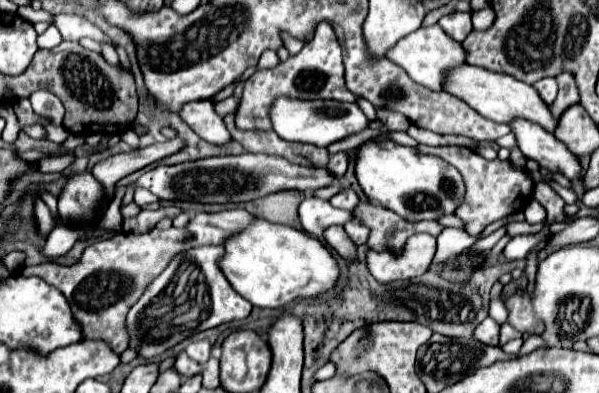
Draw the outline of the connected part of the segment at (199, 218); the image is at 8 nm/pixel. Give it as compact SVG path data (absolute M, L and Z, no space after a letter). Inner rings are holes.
M225 209L219 213L197 213L185 229L151 229L147 233L115 233L115 237L107 237L95 241L83 251L83 257L73 265L59 265L59 263L41 263L33 267L23 267L21 275L31 277L37 275L49 285L57 287L67 303L71 305L73 317L81 327L83 339L99 339L105 341L115 353L123 353L127 349L127 331L123 329L123 321L127 309L139 299L143 293L143 285L157 277L165 267L167 261L179 253L187 251L193 245L225 245L225 241L243 229L247 229L255 221L251 213L245 209Z

